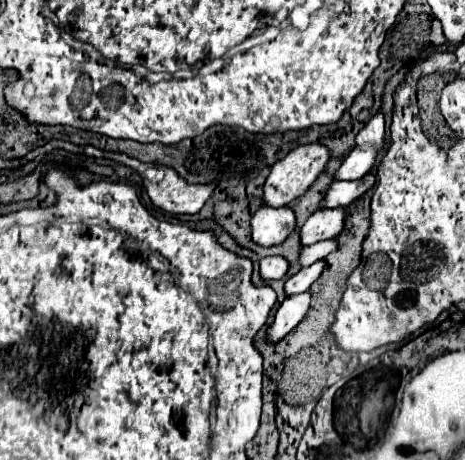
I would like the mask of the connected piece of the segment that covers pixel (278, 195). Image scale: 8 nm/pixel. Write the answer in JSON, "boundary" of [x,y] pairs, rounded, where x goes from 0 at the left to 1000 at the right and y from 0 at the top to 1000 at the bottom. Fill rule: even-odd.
{"boundary":[[[649,315],[594,350],[568,398],[563,437],[581,450],[611,450],[658,420],[705,359],[710,333],[697,315]]]}

